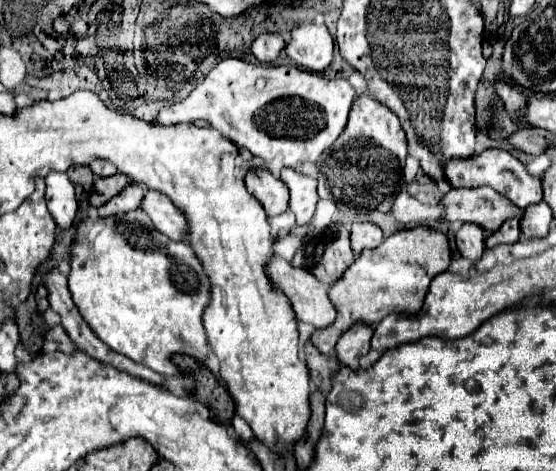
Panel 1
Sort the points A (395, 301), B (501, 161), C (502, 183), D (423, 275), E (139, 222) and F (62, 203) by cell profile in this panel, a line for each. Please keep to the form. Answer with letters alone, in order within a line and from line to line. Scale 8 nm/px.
A D
B C
E
F

